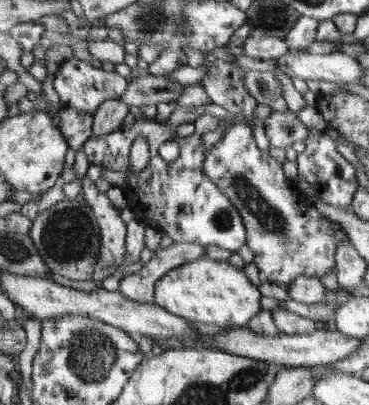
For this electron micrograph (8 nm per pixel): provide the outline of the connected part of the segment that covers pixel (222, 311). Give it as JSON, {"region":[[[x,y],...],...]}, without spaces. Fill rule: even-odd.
{"region":[[[205,256],[168,272],[156,283],[154,295],[155,302],[162,308],[204,324],[237,328],[262,312],[262,292],[250,282],[242,268]]]}

